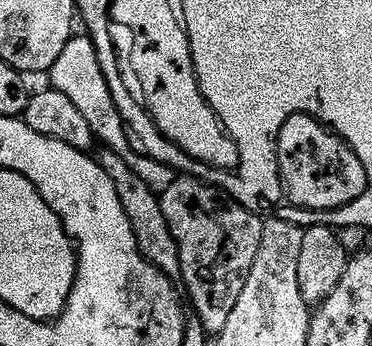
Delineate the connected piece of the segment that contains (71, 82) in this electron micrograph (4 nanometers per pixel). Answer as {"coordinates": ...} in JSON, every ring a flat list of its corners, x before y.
{"coordinates":[[85,34,74,35,67,46,63,46,59,58,55,58,55,66,49,68,47,79,56,92,64,94,79,109,79,114,83,114,83,118,87,118,87,126,91,126,94,137,104,147,119,154,119,158,123,158,123,162,134,163,135,153,131,141,128,140,129,131,125,127,123,118,120,117,122,105,117,102,118,97,107,82,92,37]]}

